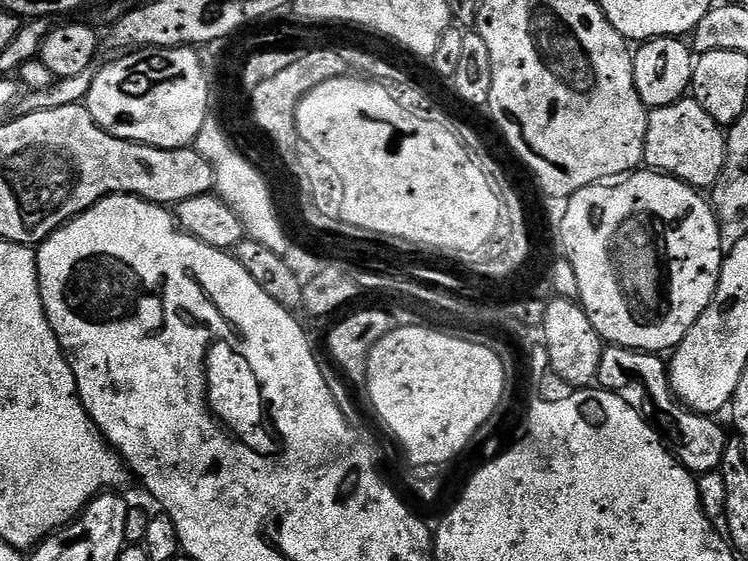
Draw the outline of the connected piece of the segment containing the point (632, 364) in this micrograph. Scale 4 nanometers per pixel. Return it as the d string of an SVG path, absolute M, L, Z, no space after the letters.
M605 347L600 355L596 380L599 387L609 390L624 390L627 384L636 384L644 401L638 407L649 424L656 431L661 444L667 448L677 464L693 474L700 472L715 473L724 459L726 441L722 433L716 429L715 419L704 414L697 414L684 407L672 394L668 387L668 370L665 361L659 355L650 352L638 352L635 348Z

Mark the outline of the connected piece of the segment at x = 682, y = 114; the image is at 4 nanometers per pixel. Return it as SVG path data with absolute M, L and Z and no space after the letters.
M681 98L670 106L649 111L644 139L644 164L651 171L678 178L694 189L708 190L722 174L725 143L725 129L714 122L706 110L702 110L700 103L691 98Z

